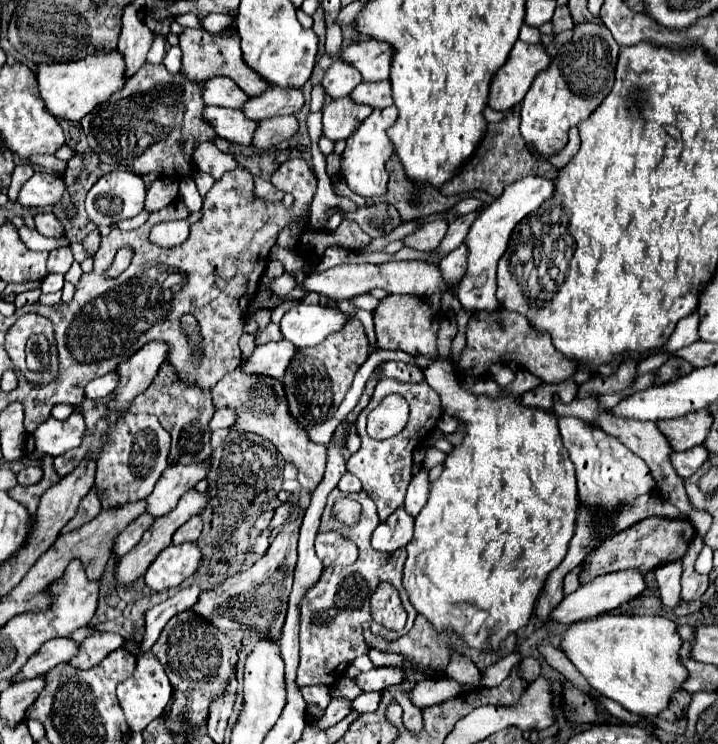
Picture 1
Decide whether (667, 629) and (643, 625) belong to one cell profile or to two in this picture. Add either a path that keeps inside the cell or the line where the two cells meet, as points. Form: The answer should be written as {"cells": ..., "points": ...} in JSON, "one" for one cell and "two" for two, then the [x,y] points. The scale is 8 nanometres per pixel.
{"cells":"one","points":[[655,628]]}

